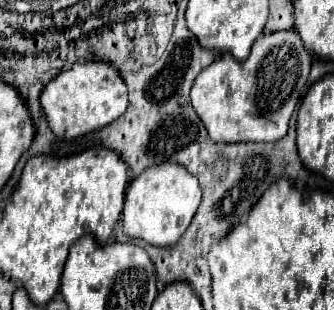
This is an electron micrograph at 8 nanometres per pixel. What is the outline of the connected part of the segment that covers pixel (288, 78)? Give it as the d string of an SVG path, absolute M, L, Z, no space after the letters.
M295 30L261 34L255 40L251 54L245 62L235 60L231 54L223 54L213 60L211 66L199 72L191 88L191 104L213 142L277 142L287 134L289 118L309 78L309 66L311 54L307 52L307 48L303 48L303 40L299 40L299 34Z

